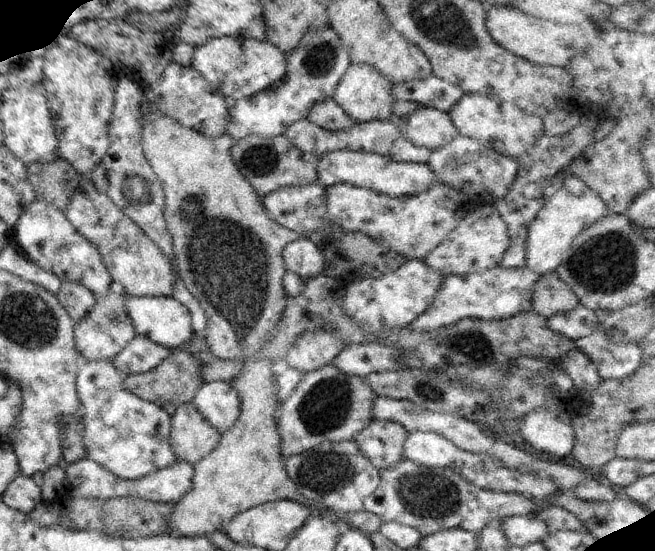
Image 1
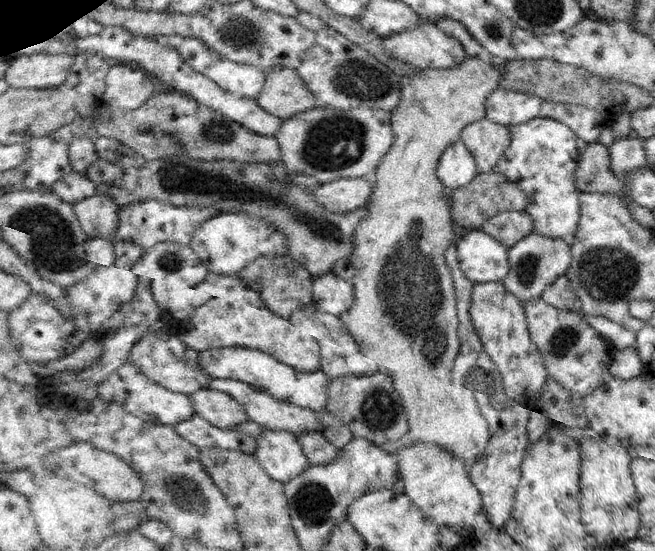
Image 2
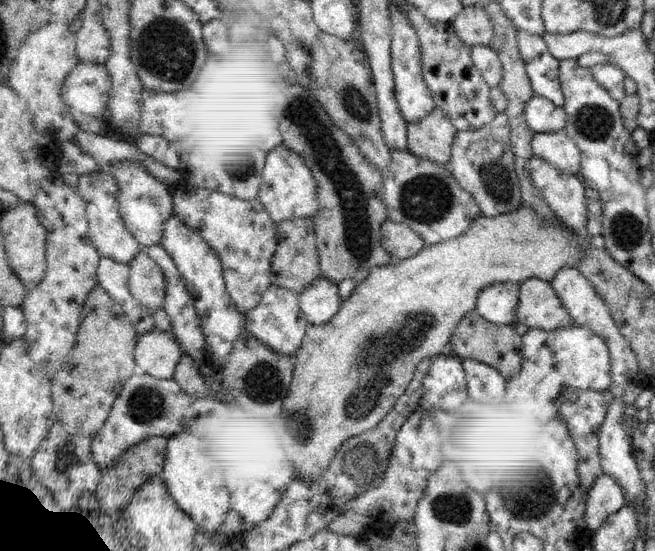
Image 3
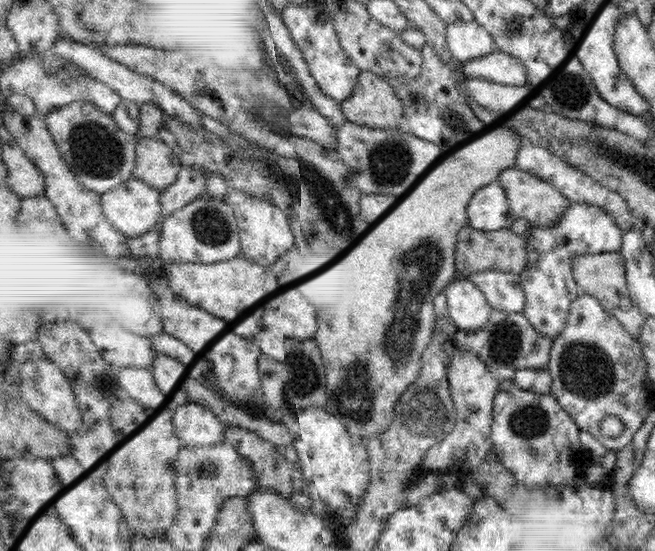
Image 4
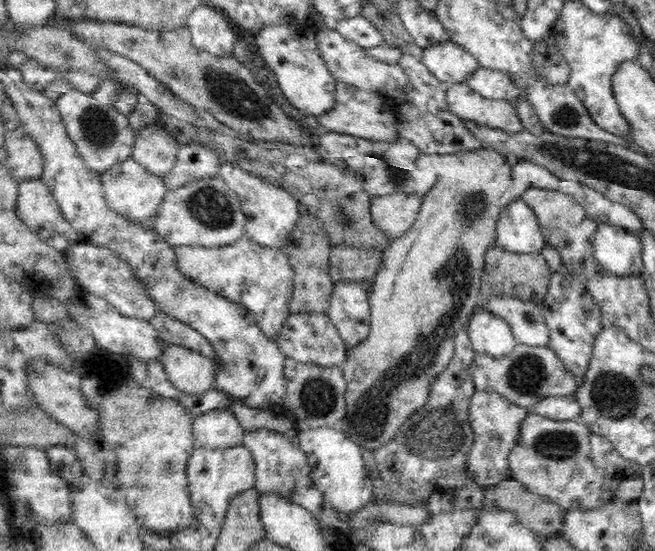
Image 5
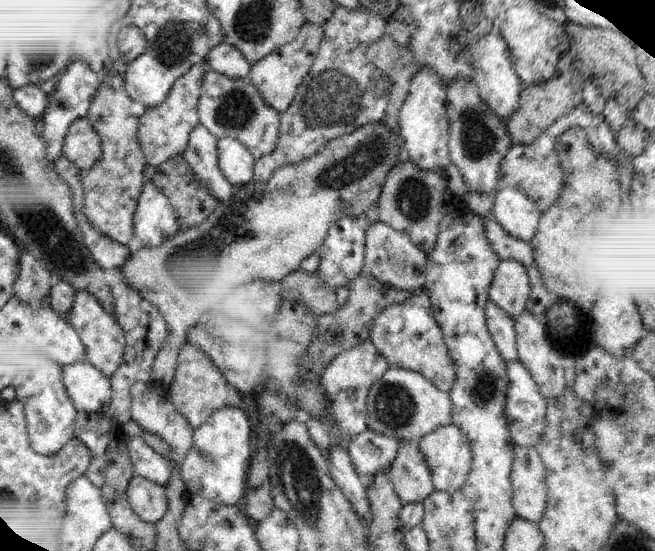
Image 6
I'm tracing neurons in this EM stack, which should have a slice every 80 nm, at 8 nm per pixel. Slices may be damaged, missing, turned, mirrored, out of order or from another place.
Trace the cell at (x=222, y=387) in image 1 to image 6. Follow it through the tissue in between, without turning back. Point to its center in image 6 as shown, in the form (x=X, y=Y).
(x=153, y=219)

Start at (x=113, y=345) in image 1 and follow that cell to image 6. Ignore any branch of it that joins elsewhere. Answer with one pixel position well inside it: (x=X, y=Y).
(x=226, y=107)

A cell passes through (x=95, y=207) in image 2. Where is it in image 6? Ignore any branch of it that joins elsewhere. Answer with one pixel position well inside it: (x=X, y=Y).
(x=409, y=475)

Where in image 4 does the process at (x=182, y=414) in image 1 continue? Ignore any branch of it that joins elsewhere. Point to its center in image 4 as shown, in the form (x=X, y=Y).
(x=537, y=203)

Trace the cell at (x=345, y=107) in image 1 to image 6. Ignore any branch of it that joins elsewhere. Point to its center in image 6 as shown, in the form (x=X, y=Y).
(x=519, y=216)

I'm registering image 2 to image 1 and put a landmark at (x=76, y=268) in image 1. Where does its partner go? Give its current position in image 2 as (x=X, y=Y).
(x=553, y=318)

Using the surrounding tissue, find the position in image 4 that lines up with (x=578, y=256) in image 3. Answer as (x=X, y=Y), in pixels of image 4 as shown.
(x=538, y=134)

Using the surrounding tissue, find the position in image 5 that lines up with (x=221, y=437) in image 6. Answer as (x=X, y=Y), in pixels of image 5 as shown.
(x=310, y=88)

